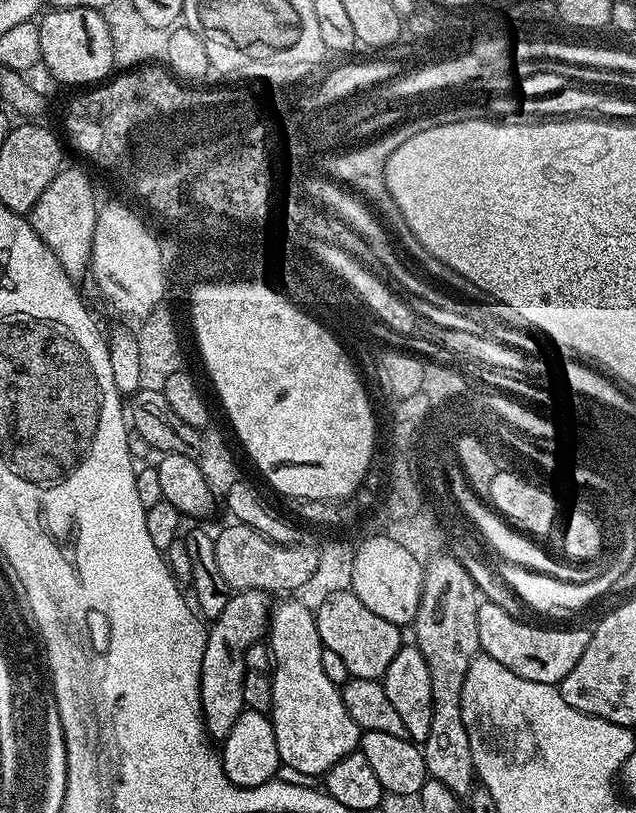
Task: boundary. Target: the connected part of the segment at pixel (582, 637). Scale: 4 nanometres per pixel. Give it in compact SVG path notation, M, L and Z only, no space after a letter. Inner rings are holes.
M487 602L478 606L478 638L480 652L494 658L494 662L502 662L506 670L510 670L518 678L526 678L530 682L559 685L561 680L574 670L578 658L592 637L591 631L584 628L539 628L528 620L515 620L506 610Z

